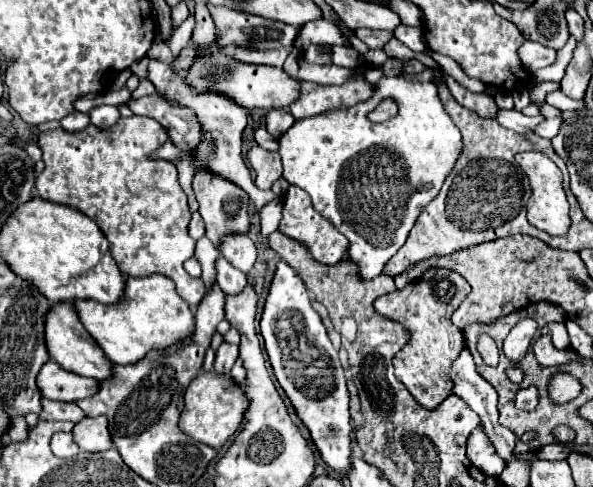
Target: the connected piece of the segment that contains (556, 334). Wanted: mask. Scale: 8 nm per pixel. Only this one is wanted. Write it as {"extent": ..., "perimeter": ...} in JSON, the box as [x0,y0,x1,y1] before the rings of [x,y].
{"extent":[542,322,570,348],"perimeter":[[[552,322],[542,328],[542,334],[549,334],[552,339],[552,344],[556,348],[568,348],[570,346],[570,338],[566,332],[566,325],[564,322]]]}

